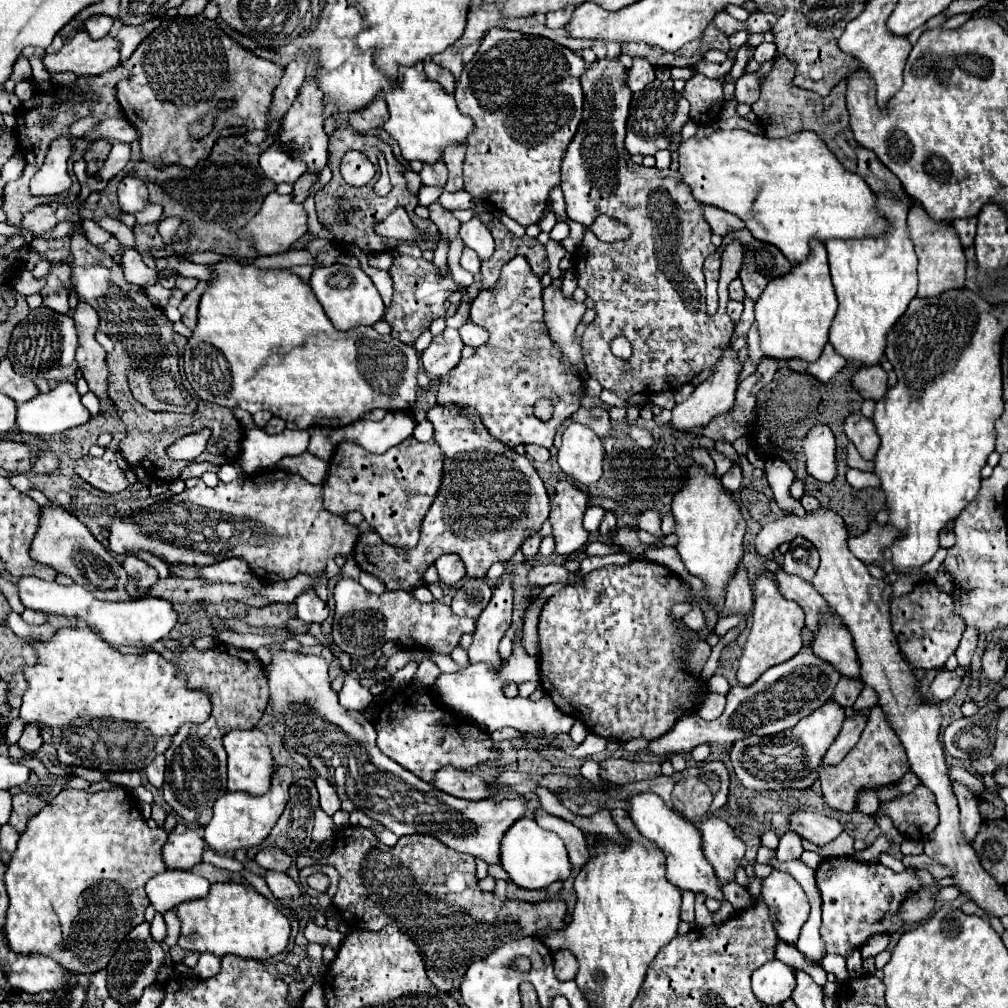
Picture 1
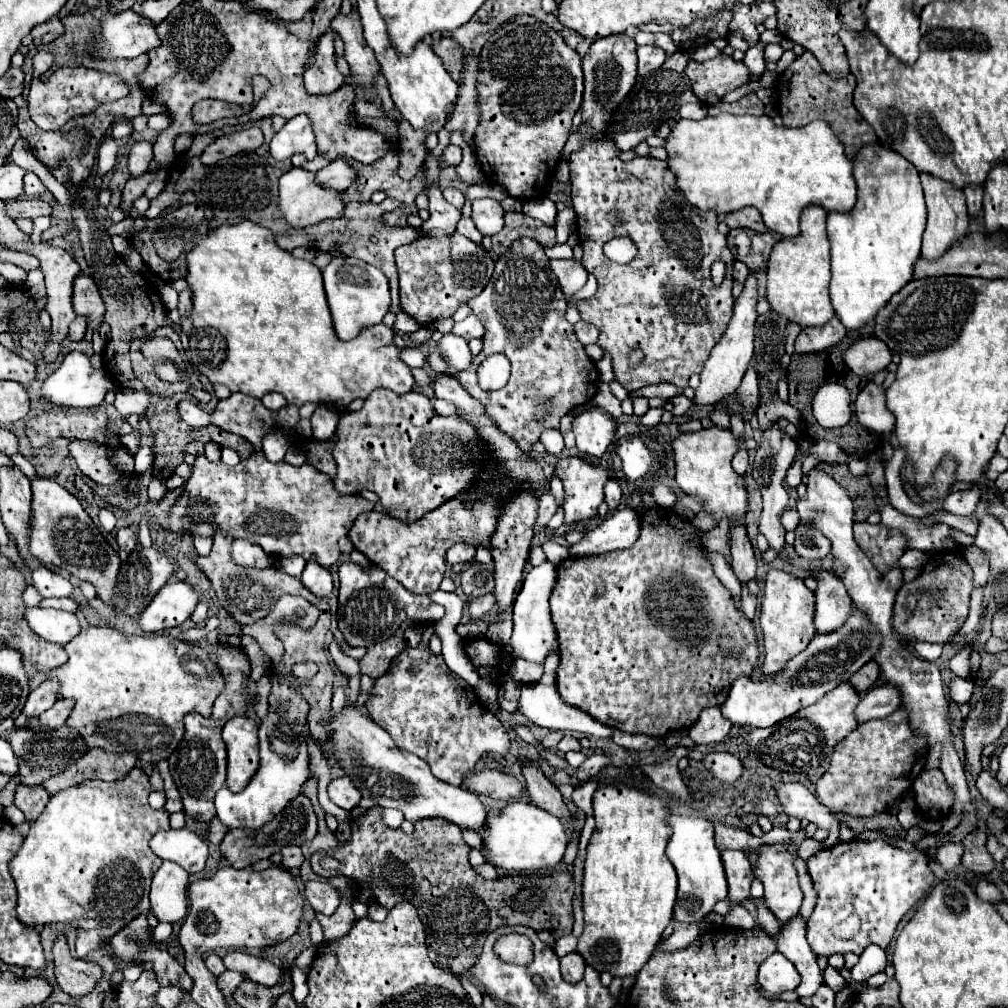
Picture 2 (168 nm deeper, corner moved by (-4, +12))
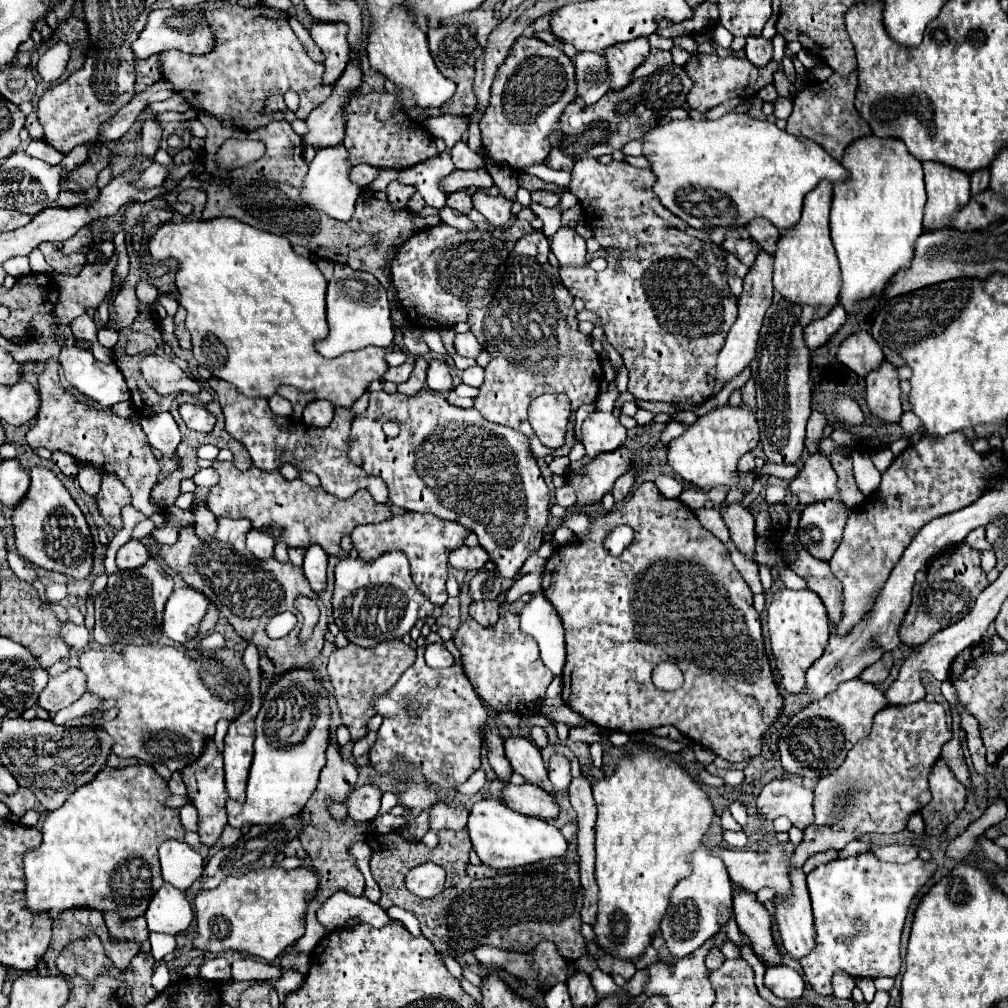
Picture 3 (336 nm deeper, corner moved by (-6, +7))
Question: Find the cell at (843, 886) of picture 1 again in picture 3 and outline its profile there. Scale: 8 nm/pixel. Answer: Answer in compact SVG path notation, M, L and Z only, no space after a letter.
M858 854L846 860L832 860L814 868L808 874L808 890L812 898L812 912L814 912L814 930L816 930L816 946L810 954L802 956L800 964L810 982L810 986L824 996L832 996L832 976L838 970L844 970L852 978L896 978L902 966L900 960L900 936L904 928L904 920L914 900L916 892L928 882L928 878L936 872L934 860L920 860L914 858L906 864L894 862L880 862L874 854Z

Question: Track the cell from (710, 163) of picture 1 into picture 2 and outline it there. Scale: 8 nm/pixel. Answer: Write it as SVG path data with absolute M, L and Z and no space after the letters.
M720 113L716 117L704 117L700 121L690 121L690 119L680 119L674 127L672 127L672 133L668 135L666 139L666 151L668 151L668 167L676 173L676 185L678 189L686 195L688 203L694 205L694 207L700 207L702 211L708 211L708 209L714 209L718 215L724 215L724 213L730 213L730 211L736 211L736 209L742 209L742 207L756 207L764 219L764 225L782 235L782 237L796 237L800 235L800 215L802 211L808 207L808 205L820 205L824 211L832 213L832 211L838 211L838 213L848 213L852 211L854 203L856 203L856 181L854 181L854 175L852 175L852 161L846 157L844 153L844 145L838 141L838 137L832 133L832 129L828 127L828 123L824 123L822 119L816 119L800 129L788 129L784 125L774 125L770 117L762 115L762 117L754 117L754 115L730 115L730 113Z

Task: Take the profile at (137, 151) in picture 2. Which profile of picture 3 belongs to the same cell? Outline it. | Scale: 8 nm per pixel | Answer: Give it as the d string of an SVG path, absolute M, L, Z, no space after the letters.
M146 118L142 124L142 154L152 158L160 146L162 128L154 118Z

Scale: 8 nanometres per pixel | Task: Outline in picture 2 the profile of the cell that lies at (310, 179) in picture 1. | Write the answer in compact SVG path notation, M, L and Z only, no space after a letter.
M336 159L330 165L326 165L324 169L316 171L316 183L328 187L328 189L336 189L336 191L344 191L346 185L350 185L354 181L354 169L348 167L348 163L344 159Z

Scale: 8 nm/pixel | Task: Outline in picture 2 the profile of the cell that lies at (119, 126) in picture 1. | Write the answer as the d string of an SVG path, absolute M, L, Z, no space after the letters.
M158 113L158 115L150 115L148 117L148 127L154 129L154 131L162 131L164 127L168 127L170 123L170 117L166 113Z

